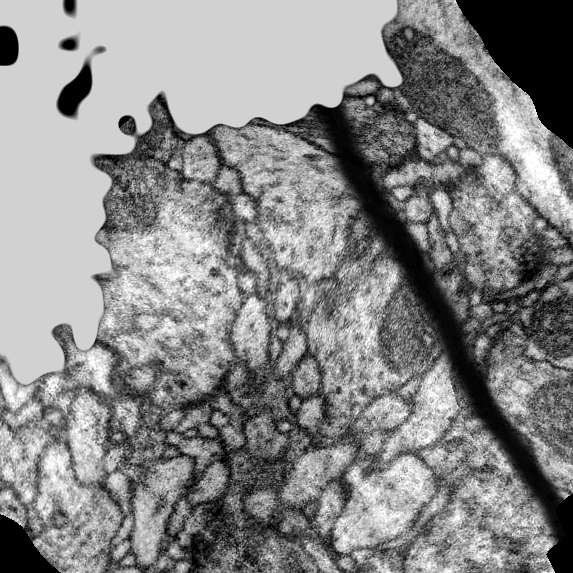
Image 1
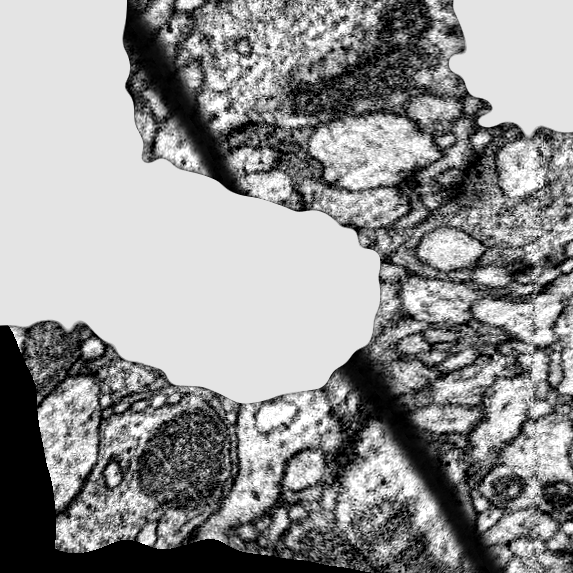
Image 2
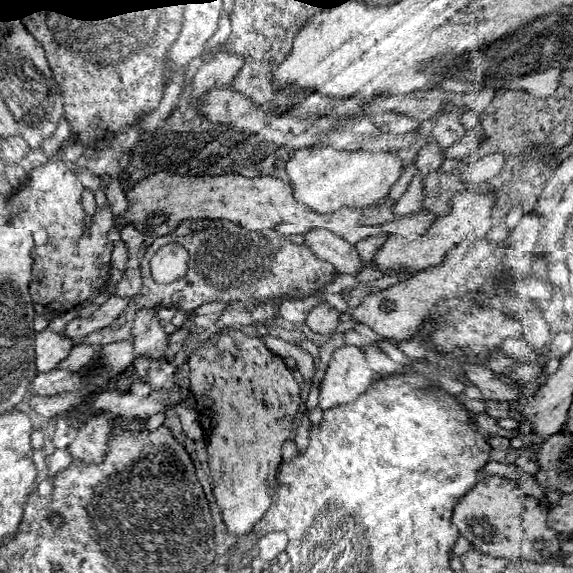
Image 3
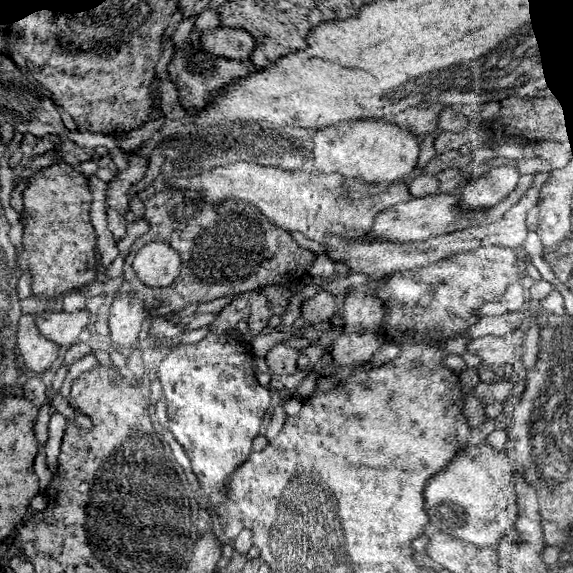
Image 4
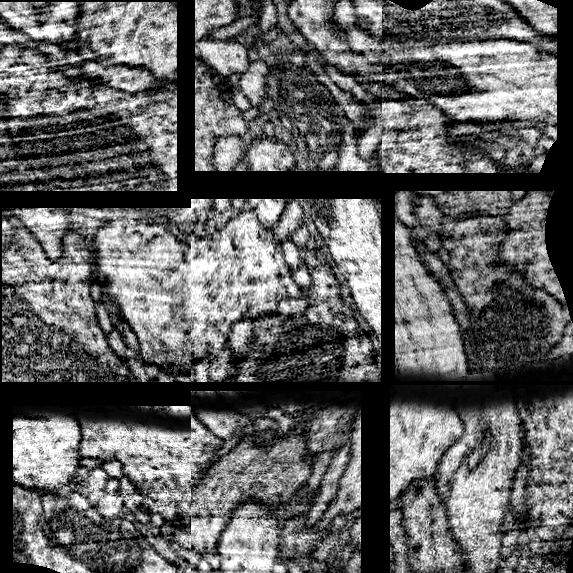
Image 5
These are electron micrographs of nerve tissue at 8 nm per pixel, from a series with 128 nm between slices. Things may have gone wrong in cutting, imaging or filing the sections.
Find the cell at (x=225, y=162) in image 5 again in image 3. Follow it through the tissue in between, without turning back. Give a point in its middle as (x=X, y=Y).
(x=160, y=372)

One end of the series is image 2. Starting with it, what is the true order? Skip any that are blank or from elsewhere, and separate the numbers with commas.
2, 1, 3, 4, 5

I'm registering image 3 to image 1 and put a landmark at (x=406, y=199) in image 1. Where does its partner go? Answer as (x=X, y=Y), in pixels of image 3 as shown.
(x=129, y=311)

